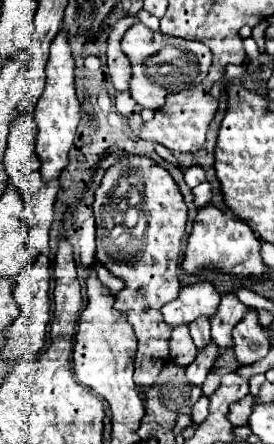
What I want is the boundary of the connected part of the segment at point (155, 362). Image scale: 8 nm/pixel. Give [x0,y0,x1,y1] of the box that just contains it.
[94,155,188,397]

